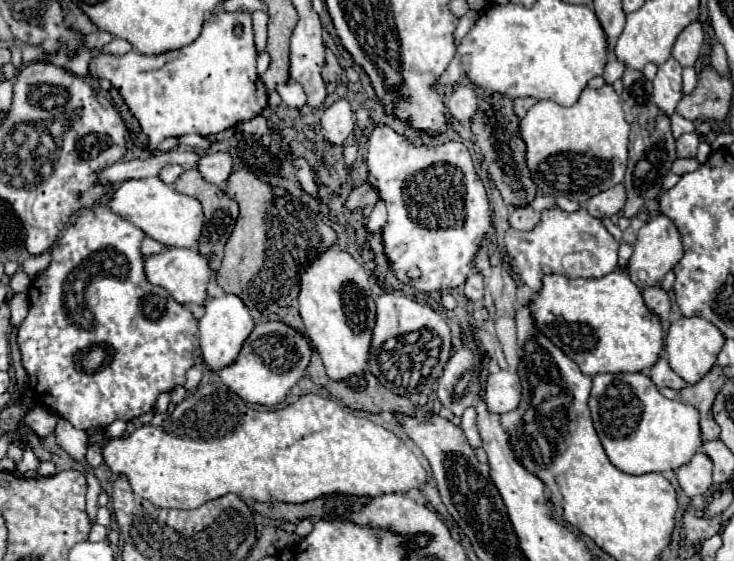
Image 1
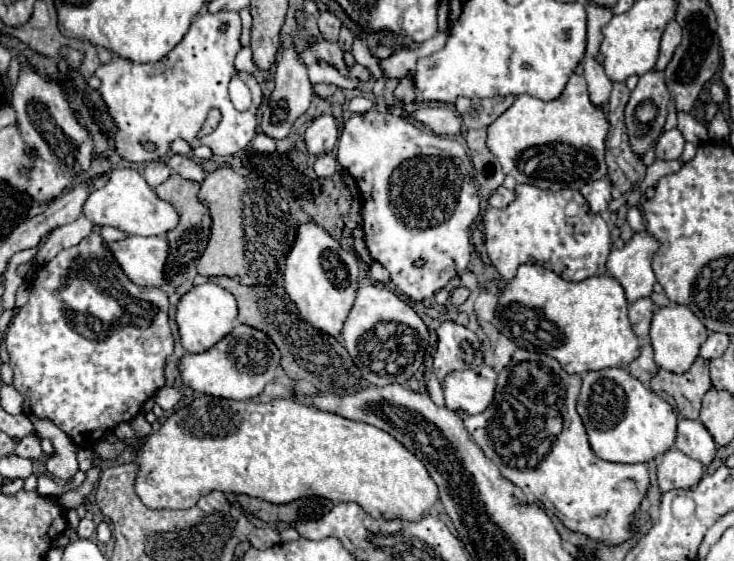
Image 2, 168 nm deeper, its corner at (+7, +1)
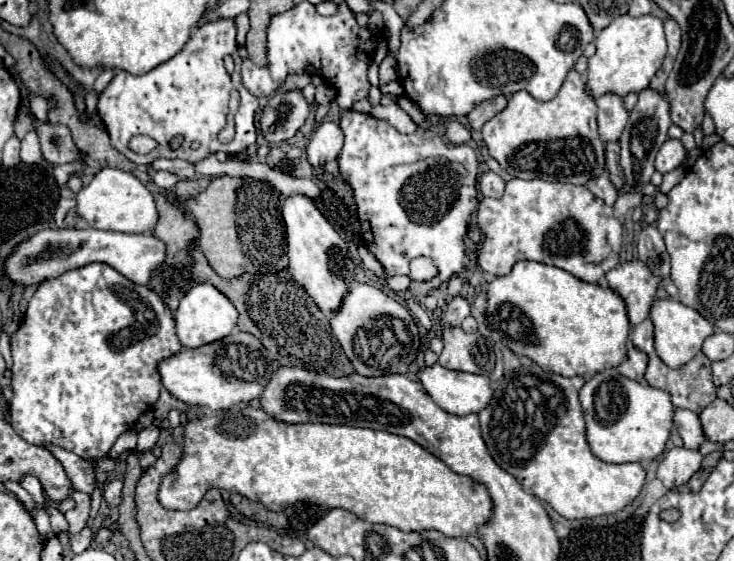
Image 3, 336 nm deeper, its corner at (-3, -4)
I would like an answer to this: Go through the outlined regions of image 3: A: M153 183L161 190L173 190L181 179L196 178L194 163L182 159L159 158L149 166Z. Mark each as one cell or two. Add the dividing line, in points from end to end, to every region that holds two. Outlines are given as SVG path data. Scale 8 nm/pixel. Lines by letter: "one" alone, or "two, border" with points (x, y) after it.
A: two, border (151, 171), (167, 170), (179, 179)

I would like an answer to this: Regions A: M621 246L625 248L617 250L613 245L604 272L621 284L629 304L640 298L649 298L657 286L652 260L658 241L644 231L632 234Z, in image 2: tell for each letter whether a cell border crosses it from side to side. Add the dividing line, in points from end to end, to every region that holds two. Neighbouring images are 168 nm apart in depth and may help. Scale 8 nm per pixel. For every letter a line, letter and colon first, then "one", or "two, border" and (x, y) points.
A: one

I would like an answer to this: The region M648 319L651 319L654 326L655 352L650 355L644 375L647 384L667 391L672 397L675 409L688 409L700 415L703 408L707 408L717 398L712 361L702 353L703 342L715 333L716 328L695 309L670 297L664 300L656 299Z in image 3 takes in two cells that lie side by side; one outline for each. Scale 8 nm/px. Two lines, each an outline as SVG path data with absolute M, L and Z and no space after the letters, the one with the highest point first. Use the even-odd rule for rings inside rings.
M670 297L664 300L656 299L651 306L648 319L651 319L654 326L655 352L663 363L672 368L683 367L693 357L700 355L703 342L716 331L712 323L705 320L695 309Z
M653 352L648 360L644 378L649 386L667 391L667 394L672 397L675 409L688 409L688 411L693 411L696 415L700 415L703 408L707 408L717 398L717 387L713 383L712 361L704 353L696 355L683 367L672 368L663 363L663 360L659 359L656 352Z

